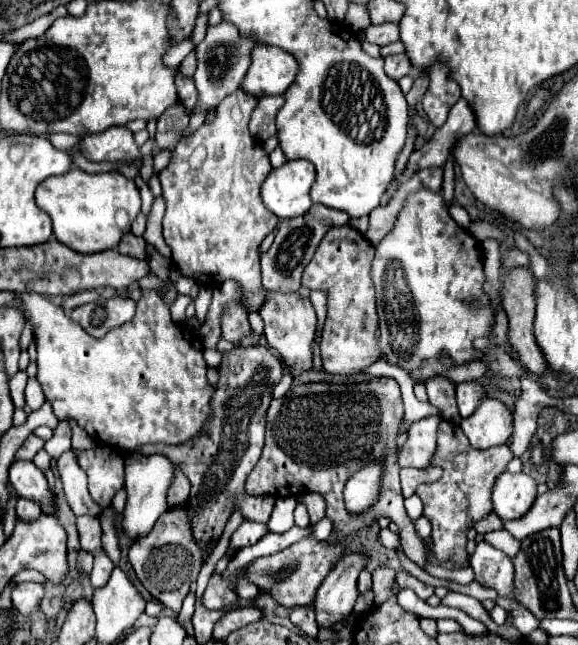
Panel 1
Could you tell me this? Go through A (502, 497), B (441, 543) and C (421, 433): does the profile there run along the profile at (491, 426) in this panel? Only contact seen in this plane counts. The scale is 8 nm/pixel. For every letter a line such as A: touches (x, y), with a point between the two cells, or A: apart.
A: apart
B: touches (477, 447)
C: apart

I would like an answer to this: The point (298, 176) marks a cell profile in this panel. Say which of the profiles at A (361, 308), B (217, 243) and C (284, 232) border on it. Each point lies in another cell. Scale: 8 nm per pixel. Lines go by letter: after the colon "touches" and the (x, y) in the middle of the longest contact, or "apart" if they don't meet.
A: apart
B: touches (262, 198)
C: touches (297, 216)

